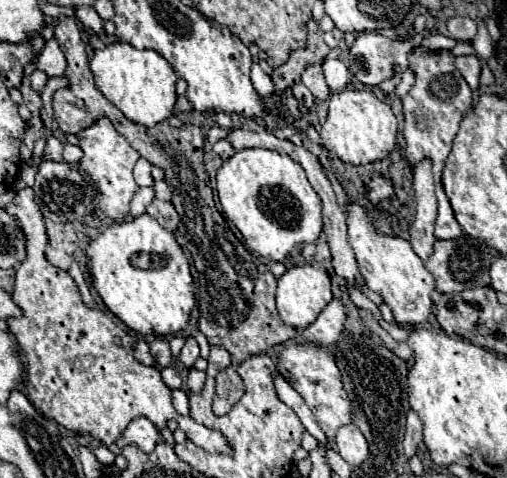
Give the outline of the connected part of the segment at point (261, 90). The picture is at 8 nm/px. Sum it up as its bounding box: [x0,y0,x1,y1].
[251,62,275,96]

